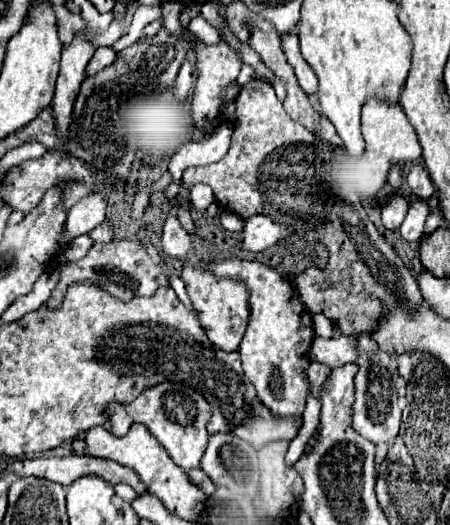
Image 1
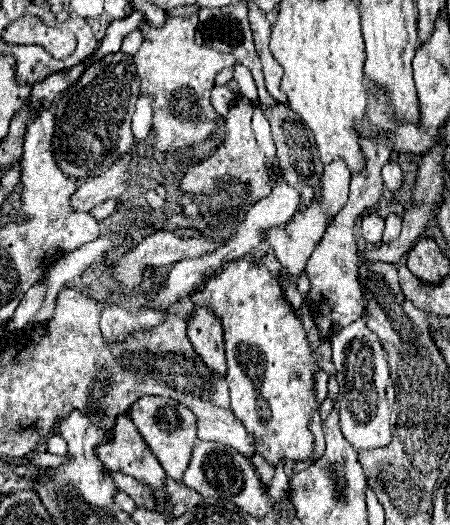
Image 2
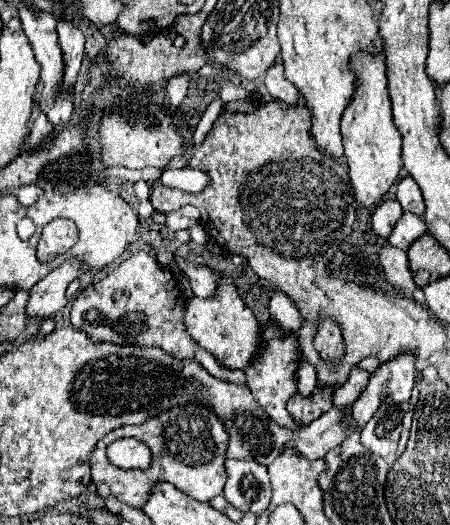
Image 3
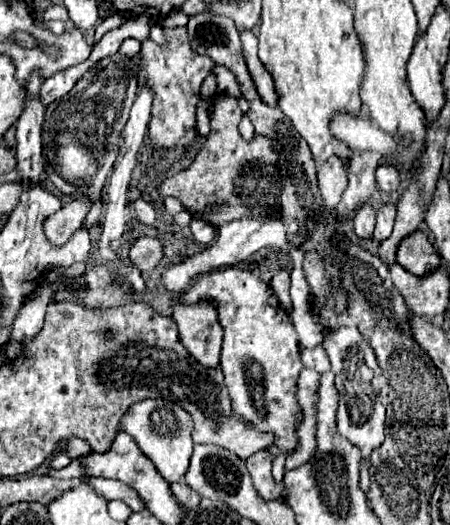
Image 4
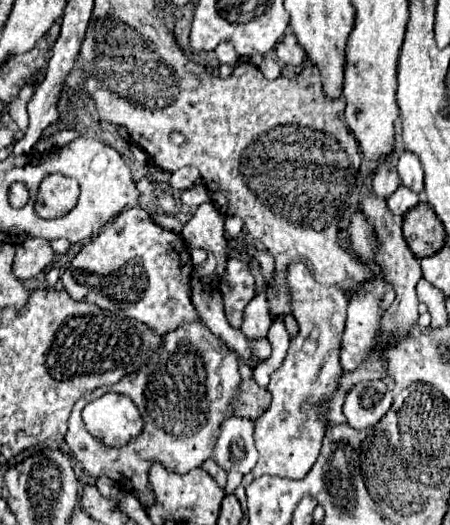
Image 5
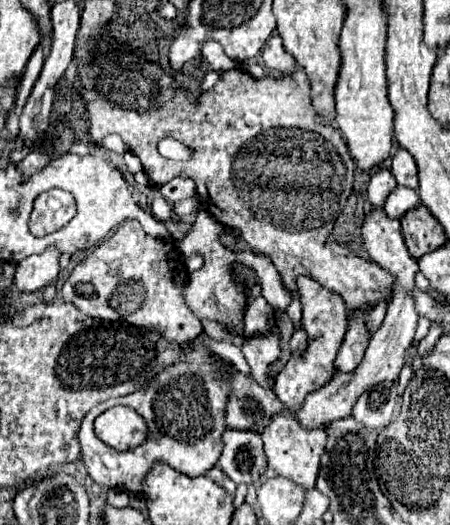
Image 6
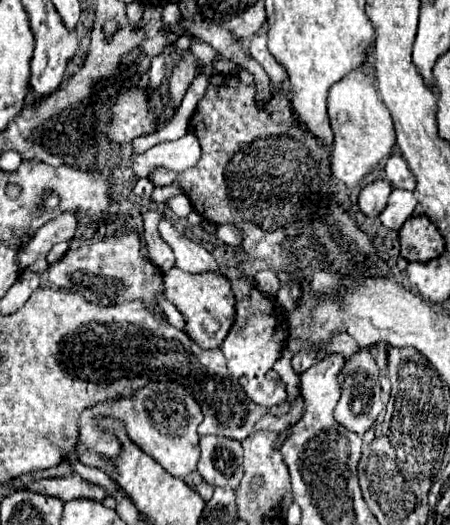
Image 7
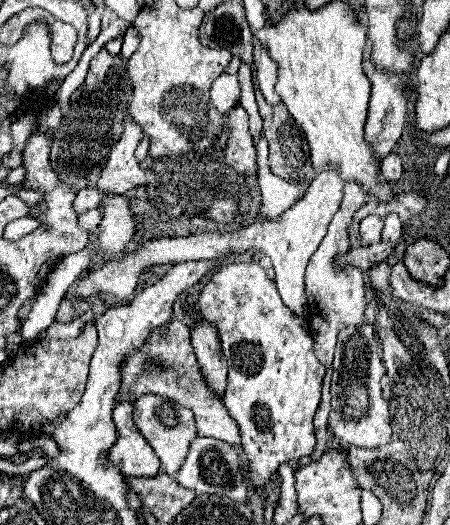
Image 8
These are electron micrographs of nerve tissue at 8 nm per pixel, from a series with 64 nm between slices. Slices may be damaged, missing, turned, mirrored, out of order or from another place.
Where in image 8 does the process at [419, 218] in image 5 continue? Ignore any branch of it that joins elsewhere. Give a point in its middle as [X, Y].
[426, 261]

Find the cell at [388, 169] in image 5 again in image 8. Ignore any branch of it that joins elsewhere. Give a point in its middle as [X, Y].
[371, 227]

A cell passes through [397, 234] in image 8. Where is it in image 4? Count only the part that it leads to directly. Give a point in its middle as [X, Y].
[385, 218]

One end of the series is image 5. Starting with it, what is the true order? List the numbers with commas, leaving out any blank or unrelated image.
5, 6, 3, 7, 1, 4, 2, 8

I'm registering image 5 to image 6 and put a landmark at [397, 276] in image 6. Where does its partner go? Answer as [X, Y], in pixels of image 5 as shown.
[398, 279]

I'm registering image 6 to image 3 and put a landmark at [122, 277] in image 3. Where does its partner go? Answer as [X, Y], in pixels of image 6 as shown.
[116, 250]

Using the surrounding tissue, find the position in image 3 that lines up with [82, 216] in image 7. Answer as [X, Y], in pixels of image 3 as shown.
[96, 250]

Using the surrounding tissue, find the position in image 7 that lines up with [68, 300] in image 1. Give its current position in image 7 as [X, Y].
[47, 305]

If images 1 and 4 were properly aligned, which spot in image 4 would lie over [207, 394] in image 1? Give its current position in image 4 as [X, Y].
[190, 405]

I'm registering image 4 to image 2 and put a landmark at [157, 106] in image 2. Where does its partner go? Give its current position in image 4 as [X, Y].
[149, 114]

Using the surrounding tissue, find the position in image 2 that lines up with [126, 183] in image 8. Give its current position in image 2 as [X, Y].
[132, 183]

